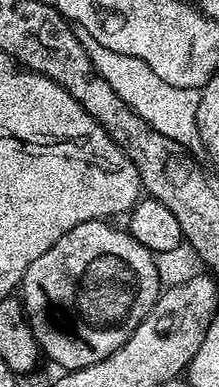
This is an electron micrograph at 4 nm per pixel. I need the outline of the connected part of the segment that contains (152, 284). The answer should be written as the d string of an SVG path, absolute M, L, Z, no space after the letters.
M89 220L80 226L72 226L68 234L61 236L56 246L44 250L22 276L20 299L41 355L59 364L62 370L92 366L120 350L160 295L155 253L136 242L129 231L122 229L121 232L110 224L113 223L106 220Z

